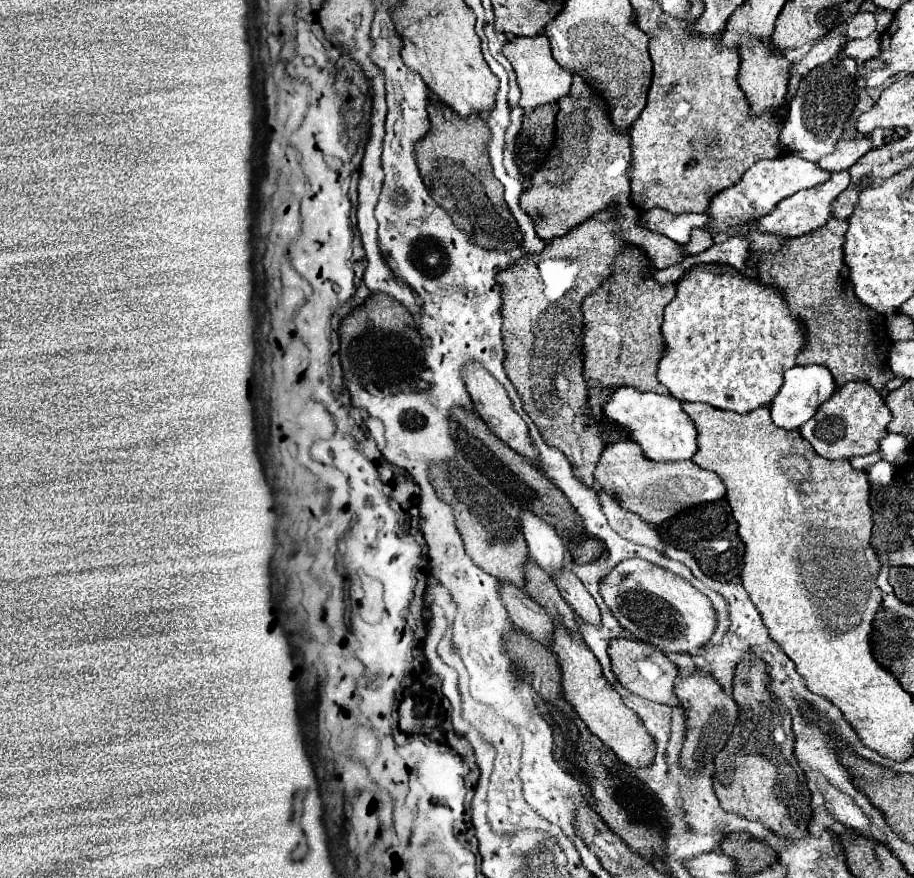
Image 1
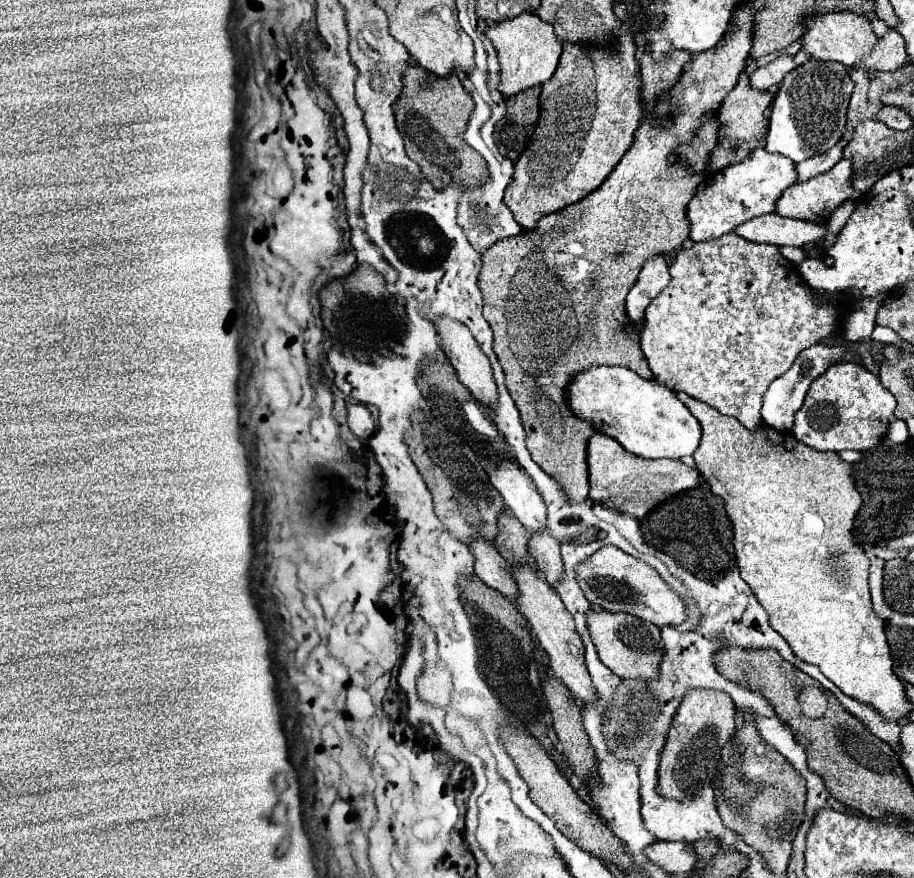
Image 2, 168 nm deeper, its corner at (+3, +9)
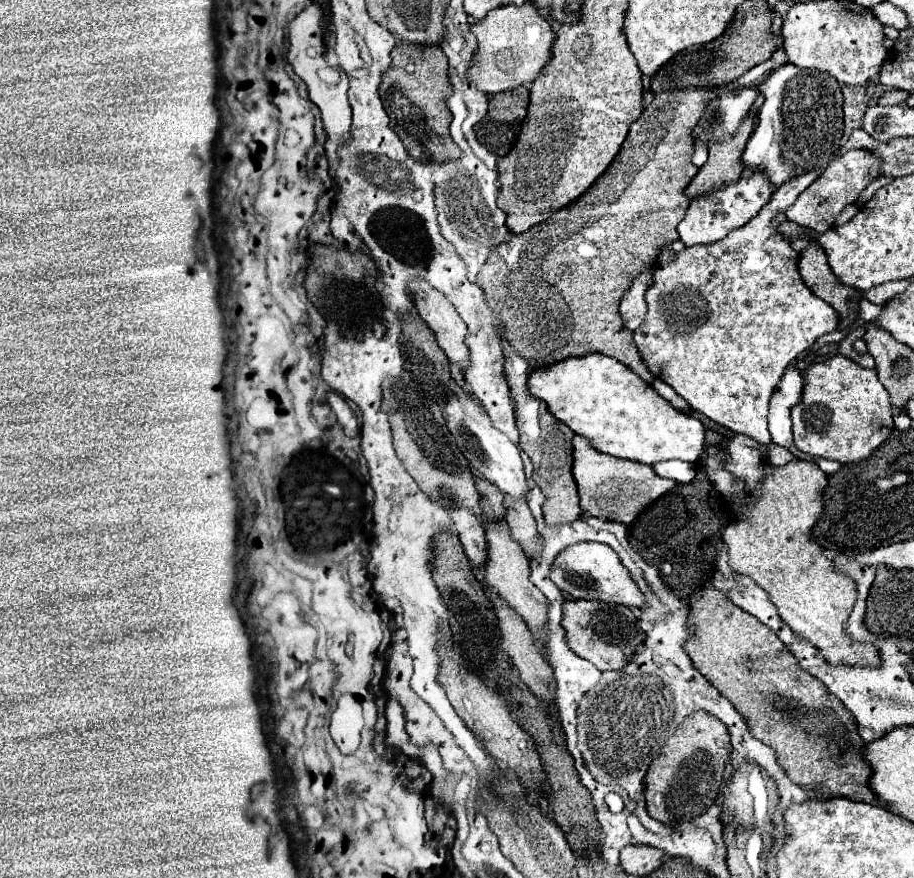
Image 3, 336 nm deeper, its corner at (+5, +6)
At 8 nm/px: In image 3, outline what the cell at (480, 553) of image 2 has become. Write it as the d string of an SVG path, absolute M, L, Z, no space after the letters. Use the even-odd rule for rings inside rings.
M453 509L451 519L463 543L467 559L475 569L483 569L487 563L487 539L485 539L485 529L481 525L481 519L469 513L467 509Z

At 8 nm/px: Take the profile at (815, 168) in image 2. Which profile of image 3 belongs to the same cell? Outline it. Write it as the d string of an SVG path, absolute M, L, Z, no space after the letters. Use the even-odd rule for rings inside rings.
M815 169L793 177L773 193L771 201L749 221L749 225L743 225L743 229L735 229L723 241L711 245L687 247L677 253L671 263L657 267L653 273L653 285L645 293L649 305L647 319L635 331L639 355L657 379L671 385L695 411L739 435L759 441L761 445L771 443L767 429L769 397L787 365L797 359L799 353L807 351L821 335L837 331L841 321L839 313L827 301L815 297L815 293L803 283L797 273L799 253L793 251L787 239L775 233L779 221L785 221L783 211L795 203L797 195L821 173L823 169Z

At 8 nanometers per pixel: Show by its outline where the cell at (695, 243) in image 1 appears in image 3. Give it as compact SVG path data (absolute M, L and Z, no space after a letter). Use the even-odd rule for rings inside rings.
M689 87L675 89L669 93L655 95L653 103L645 107L641 117L631 125L619 155L607 167L607 171L571 205L555 211L547 221L535 225L521 235L509 235L507 241L497 245L485 265L477 275L477 285L485 293L485 301L491 307L495 325L503 343L505 353L505 379L511 389L511 399L515 403L515 425L519 431L519 447L533 461L533 479L545 493L543 515L545 523L571 523L581 517L577 483L573 479L573 431L557 421L547 409L545 401L531 397L527 389L527 379L531 371L551 367L565 357L585 357L589 353L609 355L623 365L631 367L635 375L643 381L653 383L653 375L647 371L637 345L633 341L633 331L623 329L623 319L619 315L619 301L631 287L631 281L657 265L659 251L679 241L677 225L685 217L691 203L685 189L691 179L699 173L699 167L691 163L695 125L707 113L707 105L715 99L711 87Z

